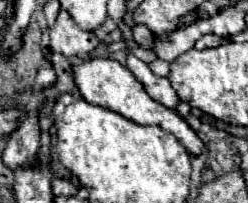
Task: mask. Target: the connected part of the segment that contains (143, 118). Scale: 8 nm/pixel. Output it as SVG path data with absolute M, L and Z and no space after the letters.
M95 57L95 59L83 61L81 65L73 65L73 79L75 79L75 85L81 93L81 97L85 97L85 101L89 101L93 105L105 105L105 109L113 109L115 113L129 117L131 121L137 121L139 125L159 125L161 129L173 133L189 153L193 153L193 155L201 153L203 141L187 125L187 121L183 117L179 117L177 111L167 109L161 103L153 101L145 93L143 85L133 77L133 73L129 73L129 69L123 67L121 63L117 63L113 59L105 59L105 57Z

